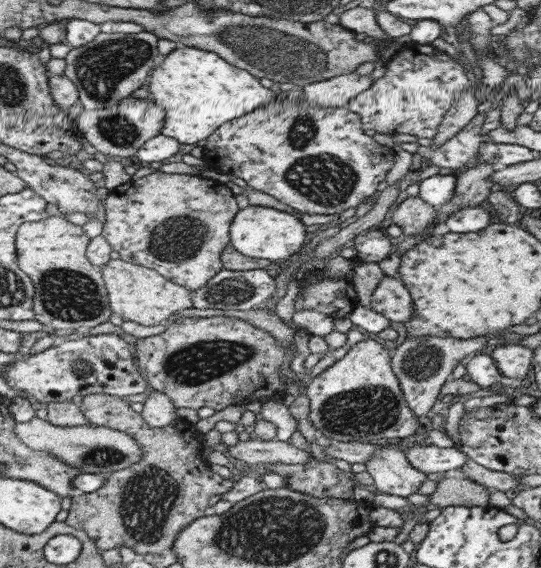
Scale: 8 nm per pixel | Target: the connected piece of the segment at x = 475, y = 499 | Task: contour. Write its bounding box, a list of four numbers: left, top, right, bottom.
[429,479,489,506]

